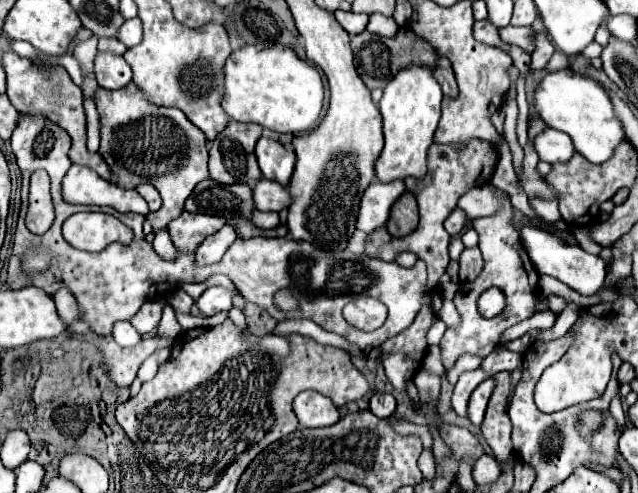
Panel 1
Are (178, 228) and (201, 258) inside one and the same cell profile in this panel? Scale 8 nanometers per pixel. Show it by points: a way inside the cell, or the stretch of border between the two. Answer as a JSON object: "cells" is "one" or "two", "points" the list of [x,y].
{"cells":"two","points":[[194,254],[197,250],[197,247],[199,247],[199,245],[209,235],[216,233],[217,231],[219,231],[219,229],[222,229],[227,224]]}

